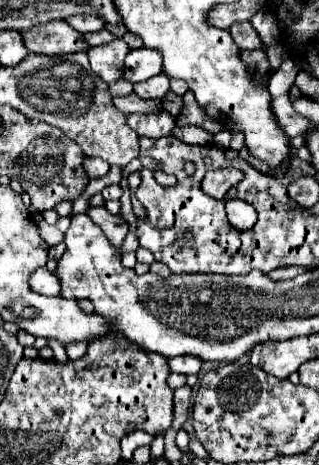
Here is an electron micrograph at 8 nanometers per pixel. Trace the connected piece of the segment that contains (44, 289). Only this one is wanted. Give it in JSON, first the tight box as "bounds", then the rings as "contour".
{"bounds":[28,268,60,296],"contour":[[[38,268],[28,278],[28,284],[38,294],[44,294],[44,296],[60,296],[60,280],[48,268]]]}

